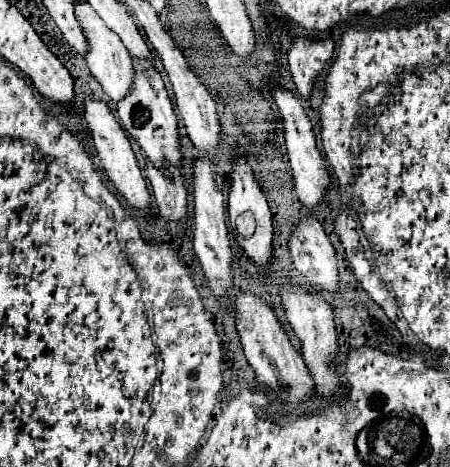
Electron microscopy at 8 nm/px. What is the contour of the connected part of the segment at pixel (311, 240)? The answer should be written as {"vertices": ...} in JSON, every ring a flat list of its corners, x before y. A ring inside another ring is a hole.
{"vertices":[[303,218,303,222,291,234,289,248,295,268,313,290,327,290,331,294,339,292,335,250,319,220]]}

